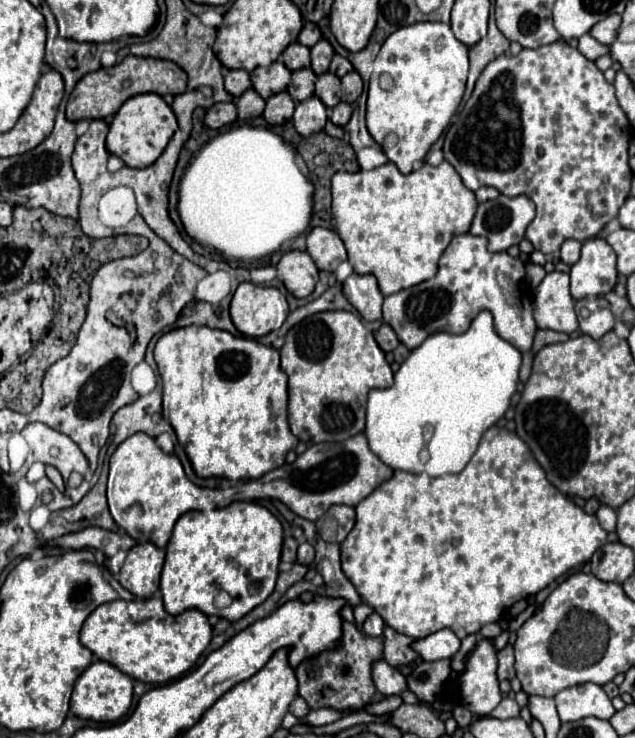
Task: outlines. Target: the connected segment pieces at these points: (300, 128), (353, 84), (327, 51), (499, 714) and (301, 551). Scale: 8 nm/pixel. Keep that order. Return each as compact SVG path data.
M312 96L312 98L296 104L296 112L294 112L292 120L294 120L294 128L300 136L310 136L314 132L320 132L328 120L326 106L322 104L322 100Z
M348 72L342 78L342 100L352 104L358 100L360 94L362 94L362 78L358 76L358 72Z
M320 40L310 48L310 52L312 52L312 70L314 70L314 74L324 74L330 66L332 56L334 56L334 48L330 46L328 40Z
M508 696L490 712L492 718L514 718L518 714L520 714L520 706L516 704L514 698L508 698Z
M308 542L300 544L298 546L298 564L310 566L312 562L314 562L314 548L312 548L312 544L308 544Z

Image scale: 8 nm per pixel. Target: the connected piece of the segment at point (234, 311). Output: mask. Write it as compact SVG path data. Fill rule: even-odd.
M242 282L232 296L230 316L240 334L260 338L284 324L288 302L276 288Z

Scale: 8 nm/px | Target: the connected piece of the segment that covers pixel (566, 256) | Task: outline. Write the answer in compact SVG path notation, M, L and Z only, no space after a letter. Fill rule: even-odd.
M566 240L560 248L560 260L564 264L576 264L578 258L580 258L580 248L582 248L582 242L578 240Z

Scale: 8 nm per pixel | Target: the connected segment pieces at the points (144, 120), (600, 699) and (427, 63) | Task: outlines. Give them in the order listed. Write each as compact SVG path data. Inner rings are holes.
M138 94L122 104L122 108L116 112L110 132L106 136L106 148L110 154L124 160L130 168L146 168L158 160L158 156L164 152L168 140L178 130L176 116L172 108L162 100L158 94Z
M592 682L566 688L558 692L554 700L556 700L560 722L576 722L588 716L610 720L616 712L606 692L598 684L592 684Z
M450 22L404 26L382 44L370 78L366 122L370 136L402 174L410 174L414 164L424 160L430 146L442 136L450 118L456 114L466 88L471 47L456 40ZM388 134L396 138L394 144L386 140Z

